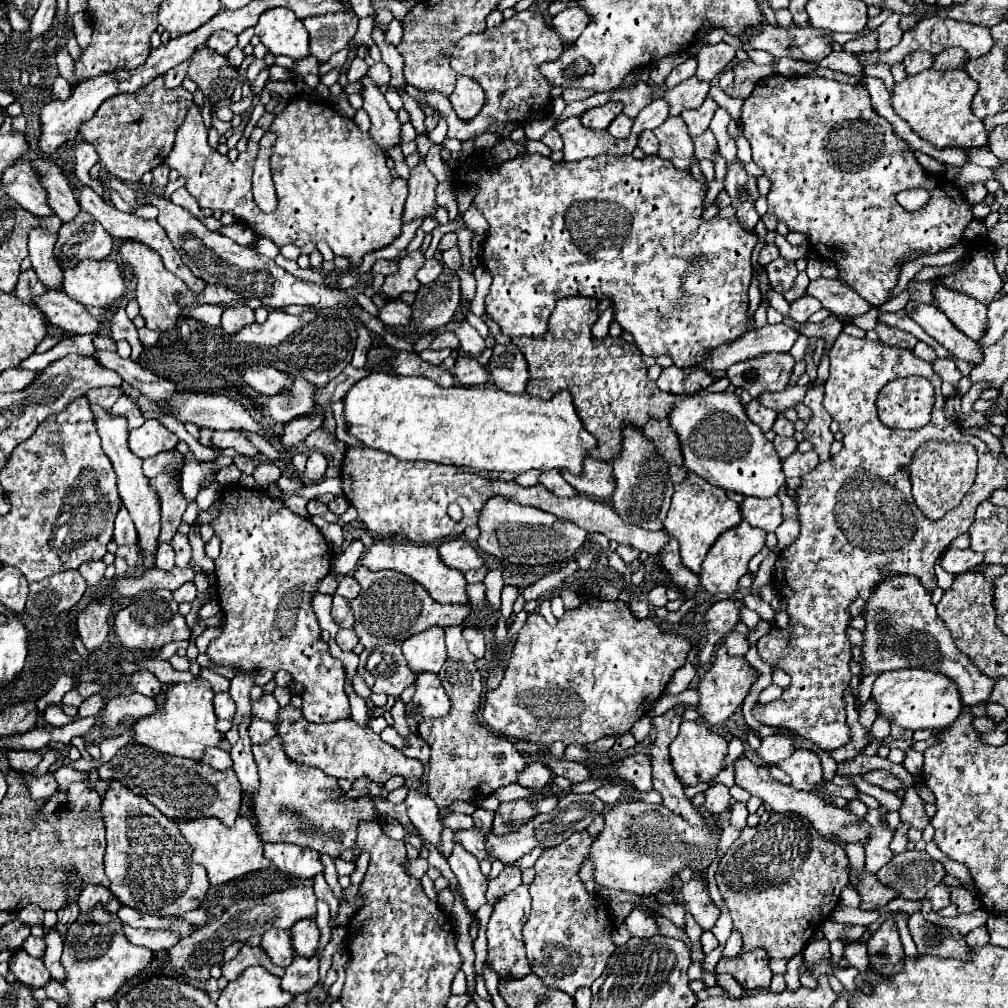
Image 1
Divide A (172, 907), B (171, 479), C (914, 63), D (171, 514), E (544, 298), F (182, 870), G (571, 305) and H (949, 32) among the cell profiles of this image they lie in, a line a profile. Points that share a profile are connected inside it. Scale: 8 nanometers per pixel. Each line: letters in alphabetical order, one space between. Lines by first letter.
A F
B D
C
E
G
H

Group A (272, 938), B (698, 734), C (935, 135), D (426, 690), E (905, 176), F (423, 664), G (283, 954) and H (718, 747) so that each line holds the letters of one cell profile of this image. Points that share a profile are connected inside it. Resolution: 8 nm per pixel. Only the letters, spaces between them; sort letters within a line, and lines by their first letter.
A G
B H
C
D
E
F

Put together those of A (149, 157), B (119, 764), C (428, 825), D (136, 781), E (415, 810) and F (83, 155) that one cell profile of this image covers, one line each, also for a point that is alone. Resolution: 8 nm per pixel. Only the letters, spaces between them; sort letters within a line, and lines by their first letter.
A
B D
C E
F

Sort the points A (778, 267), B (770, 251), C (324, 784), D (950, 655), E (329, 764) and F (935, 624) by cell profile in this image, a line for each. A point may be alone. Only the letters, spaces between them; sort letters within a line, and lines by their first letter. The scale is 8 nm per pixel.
A
B
C
D F
E

